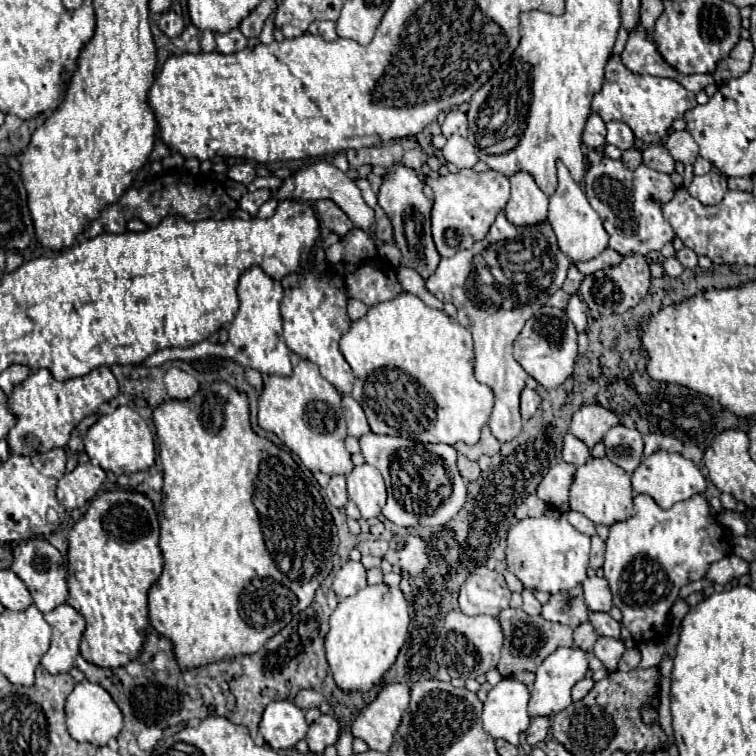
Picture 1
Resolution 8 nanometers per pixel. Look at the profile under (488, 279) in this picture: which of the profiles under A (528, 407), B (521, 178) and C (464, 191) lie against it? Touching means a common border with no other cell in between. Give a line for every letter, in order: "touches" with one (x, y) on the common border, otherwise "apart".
A: touches (520, 406)
B: touches (523, 224)
C: touches (476, 241)

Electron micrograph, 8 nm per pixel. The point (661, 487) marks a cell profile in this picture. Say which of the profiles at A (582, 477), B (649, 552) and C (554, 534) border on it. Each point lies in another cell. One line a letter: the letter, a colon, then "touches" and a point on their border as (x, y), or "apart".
A: touches (631, 485)
B: touches (672, 505)
C: apart

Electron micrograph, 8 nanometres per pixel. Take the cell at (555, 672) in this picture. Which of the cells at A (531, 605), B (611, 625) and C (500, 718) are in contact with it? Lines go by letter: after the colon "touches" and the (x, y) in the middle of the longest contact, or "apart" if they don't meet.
A: apart
B: apart
C: touches (527, 704)

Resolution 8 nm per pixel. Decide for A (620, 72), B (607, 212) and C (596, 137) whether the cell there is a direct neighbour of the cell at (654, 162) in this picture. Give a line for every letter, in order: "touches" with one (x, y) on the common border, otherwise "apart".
A: touches (652, 143)
B: touches (655, 169)
C: apart

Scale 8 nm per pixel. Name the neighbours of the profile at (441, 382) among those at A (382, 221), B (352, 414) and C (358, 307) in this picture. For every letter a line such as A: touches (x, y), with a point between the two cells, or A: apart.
A: apart
B: touches (361, 409)
C: touches (360, 317)

